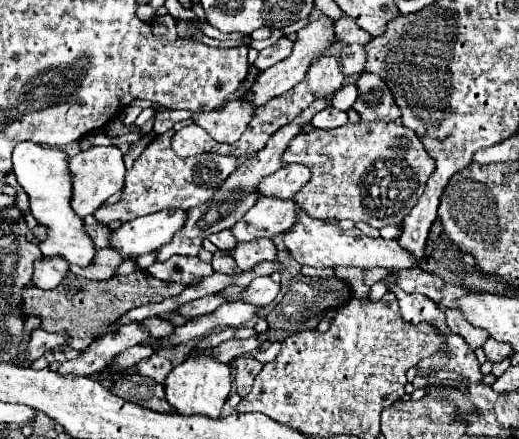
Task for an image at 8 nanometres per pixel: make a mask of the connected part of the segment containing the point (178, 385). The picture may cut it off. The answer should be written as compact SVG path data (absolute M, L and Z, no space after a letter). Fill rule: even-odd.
M189 358L175 366L171 374L165 378L165 394L167 402L181 414L203 414L211 418L219 418L223 404L227 402L231 392L231 366L221 364L213 358Z

